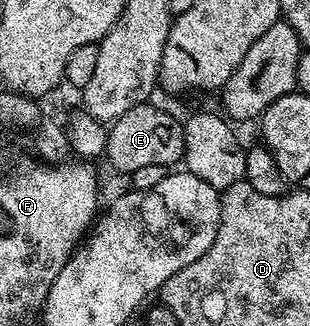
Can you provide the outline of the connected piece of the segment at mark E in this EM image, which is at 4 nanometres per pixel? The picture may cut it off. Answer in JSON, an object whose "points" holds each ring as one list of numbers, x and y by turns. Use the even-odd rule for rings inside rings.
{"points":[[144,103,125,111,107,129,105,160,117,173,137,171,137,167,150,167,153,163,175,167,183,160,183,127,180,118,158,109,152,103]]}

